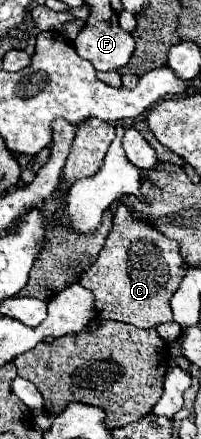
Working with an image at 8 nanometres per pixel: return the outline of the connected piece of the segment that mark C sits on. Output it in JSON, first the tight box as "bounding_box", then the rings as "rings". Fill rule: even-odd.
{"bounding_box":[79,203,185,329],"rings":[[[119,203],[113,217],[113,229],[109,231],[97,261],[79,277],[79,283],[93,293],[95,311],[103,319],[149,329],[171,321],[169,299],[177,291],[185,267],[177,241],[167,239],[149,223],[135,221],[127,207]]]}

